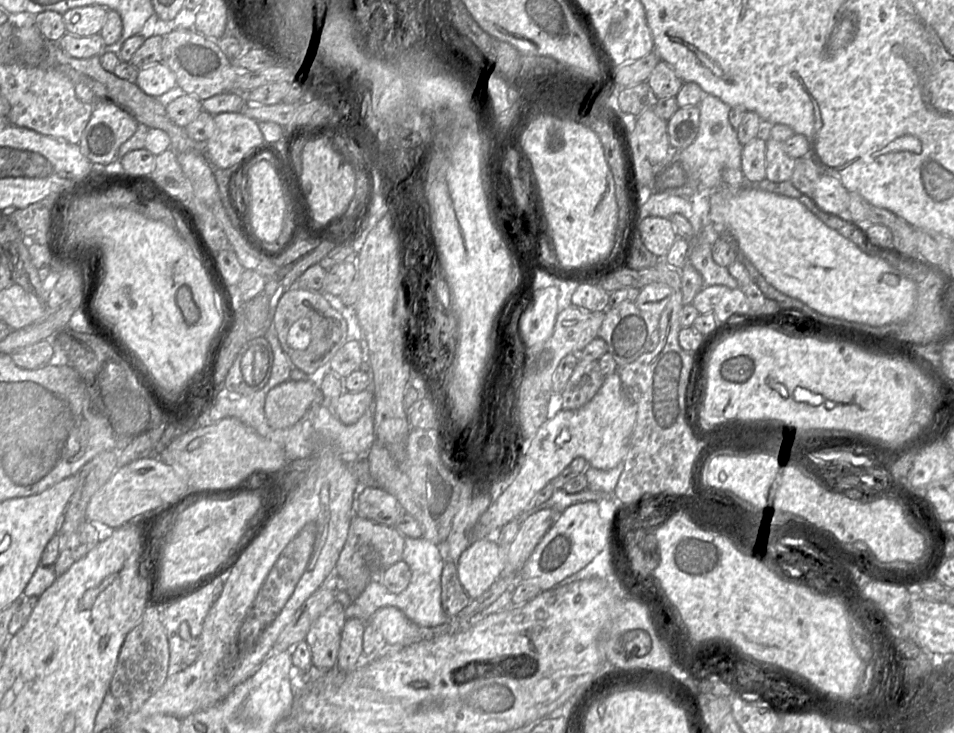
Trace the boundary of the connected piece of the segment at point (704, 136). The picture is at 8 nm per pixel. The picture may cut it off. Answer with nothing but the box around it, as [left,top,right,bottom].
[679,95,743,191]

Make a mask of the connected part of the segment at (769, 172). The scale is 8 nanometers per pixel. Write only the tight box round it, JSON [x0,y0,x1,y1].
[762,123,796,182]

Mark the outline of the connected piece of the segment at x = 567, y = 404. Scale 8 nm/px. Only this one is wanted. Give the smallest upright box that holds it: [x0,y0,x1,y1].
[547,360,603,419]

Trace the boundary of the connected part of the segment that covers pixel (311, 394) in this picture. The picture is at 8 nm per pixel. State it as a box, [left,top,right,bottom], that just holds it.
[264,379,318,429]

